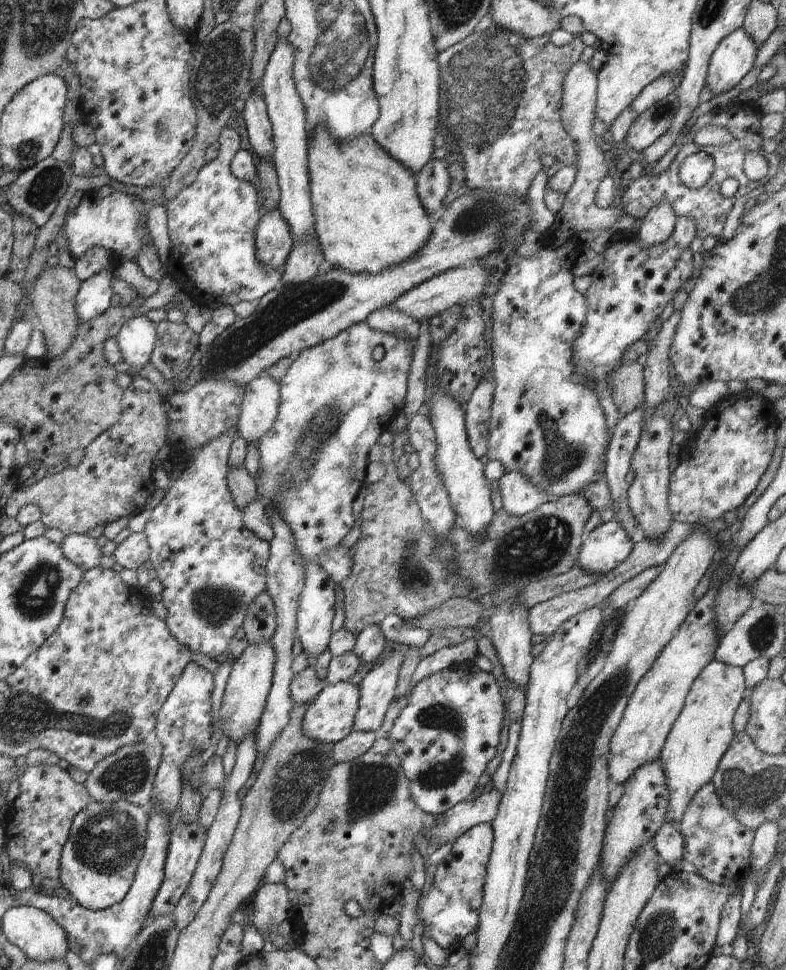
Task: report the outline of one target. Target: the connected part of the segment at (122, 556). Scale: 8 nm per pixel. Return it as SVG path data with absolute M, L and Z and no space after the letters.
M144 532L131 533L122 543L117 544L112 557L123 568L136 571L149 559L150 551Z

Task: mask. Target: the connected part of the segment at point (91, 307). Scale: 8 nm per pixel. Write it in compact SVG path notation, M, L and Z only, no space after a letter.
M115 271L97 272L87 278L76 295L76 312L80 321L89 321L112 307L112 285Z

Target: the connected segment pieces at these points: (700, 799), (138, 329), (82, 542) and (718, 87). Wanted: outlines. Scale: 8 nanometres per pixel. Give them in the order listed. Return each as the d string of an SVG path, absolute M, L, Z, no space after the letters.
M712 781L692 797L681 818L679 831L684 837L683 858L696 867L700 876L720 886L744 884L744 878L752 871L749 858L755 831L744 827L732 811L726 810Z
M144 313L122 325L116 340L124 362L132 365L133 369L141 369L151 359L157 337L155 325Z
M87 534L65 535L60 546L64 556L84 571L98 567L103 556L96 539Z
M742 27L731 32L712 53L705 76L706 88L715 95L732 90L752 70L757 50Z

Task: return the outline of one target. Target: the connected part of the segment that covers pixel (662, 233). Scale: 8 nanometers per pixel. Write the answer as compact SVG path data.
M668 201L659 202L646 213L639 230L636 231L636 236L645 244L644 247L663 243L672 236L677 217Z

